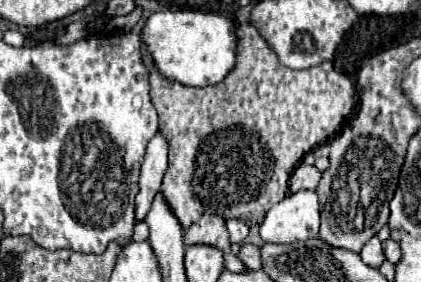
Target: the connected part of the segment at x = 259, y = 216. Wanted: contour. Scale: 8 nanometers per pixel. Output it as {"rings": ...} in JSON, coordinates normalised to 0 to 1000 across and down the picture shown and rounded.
{"rings":[[[568,82],[563,124],[563,230],[515,301],[444,309],[401,287],[373,252],[373,238],[359,245],[359,358],[378,401],[378,465],[401,500],[401,592],[387,628],[387,691],[435,805],[449,805],[482,755],[506,755],[534,777],[577,777],[591,798],[620,798],[639,734],[663,720],[686,684],[682,635],[691,613],[691,684],[715,670],[753,670],[762,635],[753,592],[705,592],[705,578],[743,521],[805,472],[848,369],[841,294],[824,266],[791,245],[786,216],[696,252],[686,238],[667,238],[658,188],[639,167],[639,152],[629,152],[601,89]]]}

